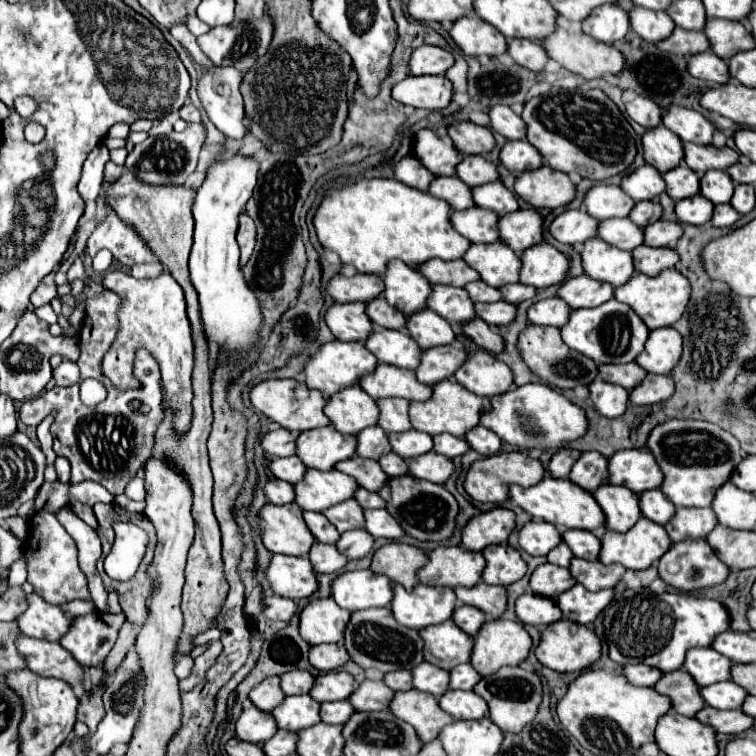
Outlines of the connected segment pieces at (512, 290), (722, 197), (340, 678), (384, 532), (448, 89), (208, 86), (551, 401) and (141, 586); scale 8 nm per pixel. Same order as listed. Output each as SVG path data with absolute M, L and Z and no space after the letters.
M522 283L504 285L504 287L500 287L500 291L502 291L502 295L504 295L504 301L514 303L514 305L518 305L518 303L522 303L522 301L526 301L526 299L532 299L532 297L536 295L536 289L534 289L534 287L522 285Z
M706 171L700 179L700 193L714 205L728 203L734 193L734 183L726 171Z
M332 671L316 677L310 695L318 703L326 703L326 701L348 699L352 691L354 691L354 677L346 671Z
M366 509L364 517L366 517L366 531L374 537L396 541L406 535L400 523L386 509Z
M410 75L392 89L392 97L402 105L440 111L452 101L452 83L442 75Z
M232 67L206 69L204 77L198 81L198 95L210 121L220 133L236 141L240 141L248 131L242 123L244 105L238 89L240 81L242 73Z
M542 383L510 389L508 393L496 395L490 401L492 401L492 411L484 413L480 423L490 431L494 431L498 437L502 437L504 443L520 449L542 449L542 453L558 451L566 443L580 439L588 429L588 419L584 415L584 409L568 401L562 393Z
M146 551L136 575L130 579L130 581L112 581L106 573L104 573L104 567L102 567L102 561L98 561L98 571L102 575L102 581L104 581L104 589L108 593L118 593L118 601L120 601L120 607L122 611L126 613L126 619L132 621L132 623L138 623L142 625L144 619L146 619L146 597L152 595L152 583L146 575L146 567L148 563L152 561L152 553Z

